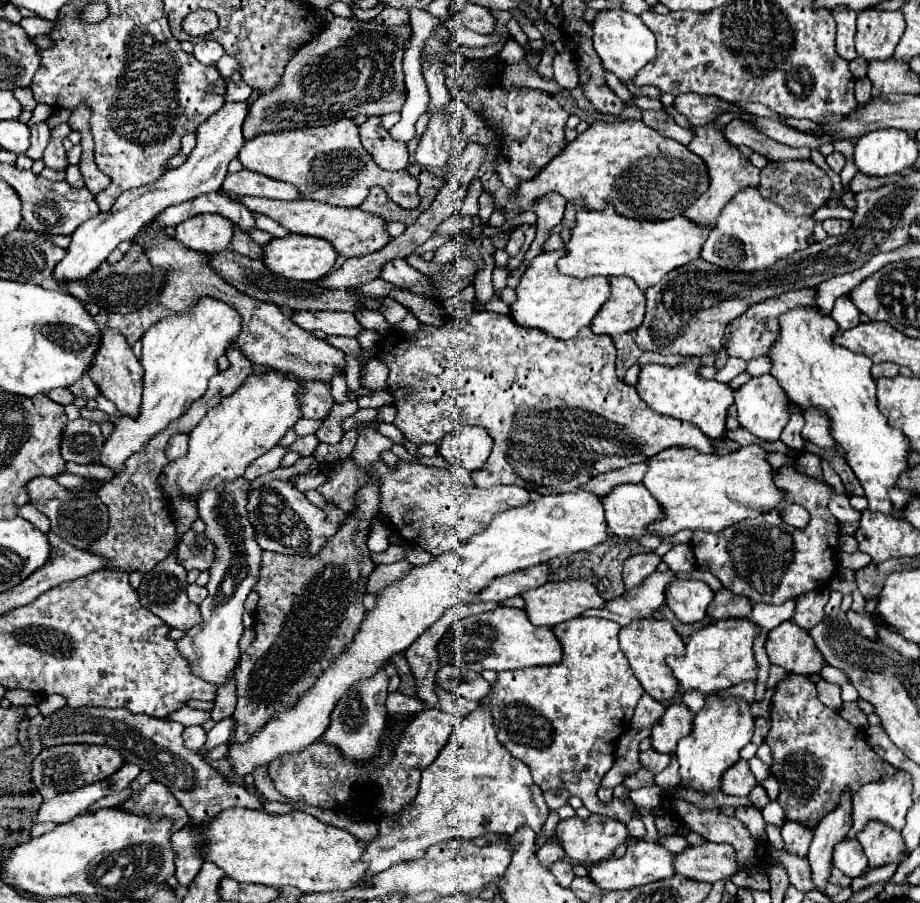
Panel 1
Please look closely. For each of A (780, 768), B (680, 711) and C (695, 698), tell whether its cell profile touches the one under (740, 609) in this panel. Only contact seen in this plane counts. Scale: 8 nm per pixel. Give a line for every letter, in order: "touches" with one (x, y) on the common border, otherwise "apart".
A: apart
B: apart
C: apart

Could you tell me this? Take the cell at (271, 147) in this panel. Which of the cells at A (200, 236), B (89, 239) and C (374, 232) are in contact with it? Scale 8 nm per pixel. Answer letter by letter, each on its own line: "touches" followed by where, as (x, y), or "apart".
A: apart
B: touches (240, 148)
C: touches (329, 203)

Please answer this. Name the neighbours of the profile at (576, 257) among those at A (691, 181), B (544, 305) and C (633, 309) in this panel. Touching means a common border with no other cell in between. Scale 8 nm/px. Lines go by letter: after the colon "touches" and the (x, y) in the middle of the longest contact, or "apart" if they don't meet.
A: touches (631, 217)
B: touches (575, 276)
C: touches (629, 278)

